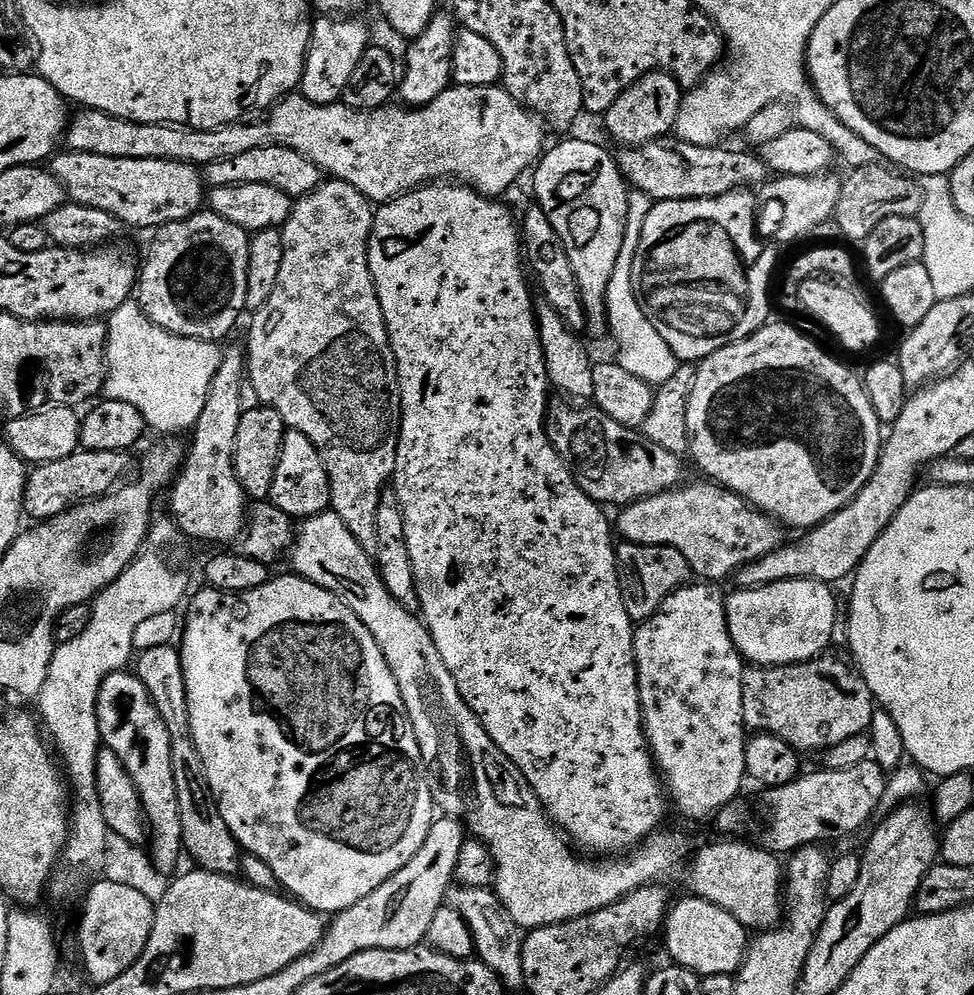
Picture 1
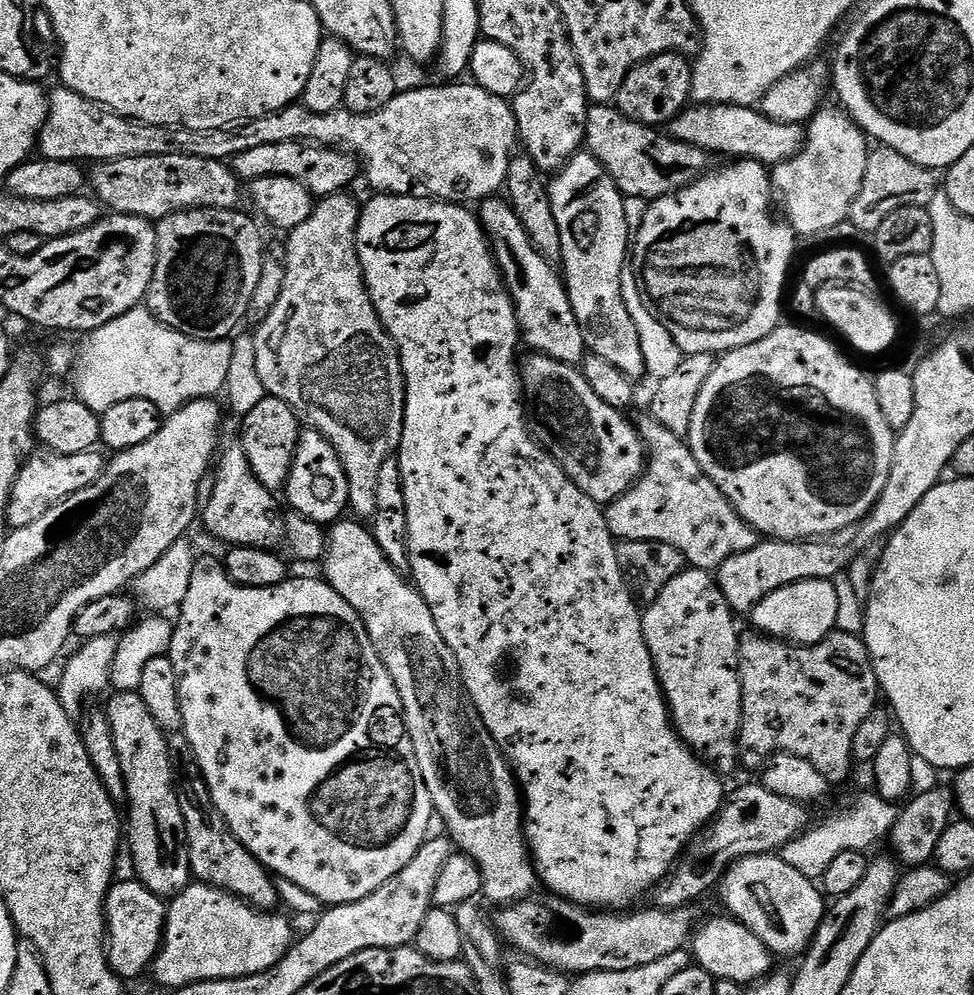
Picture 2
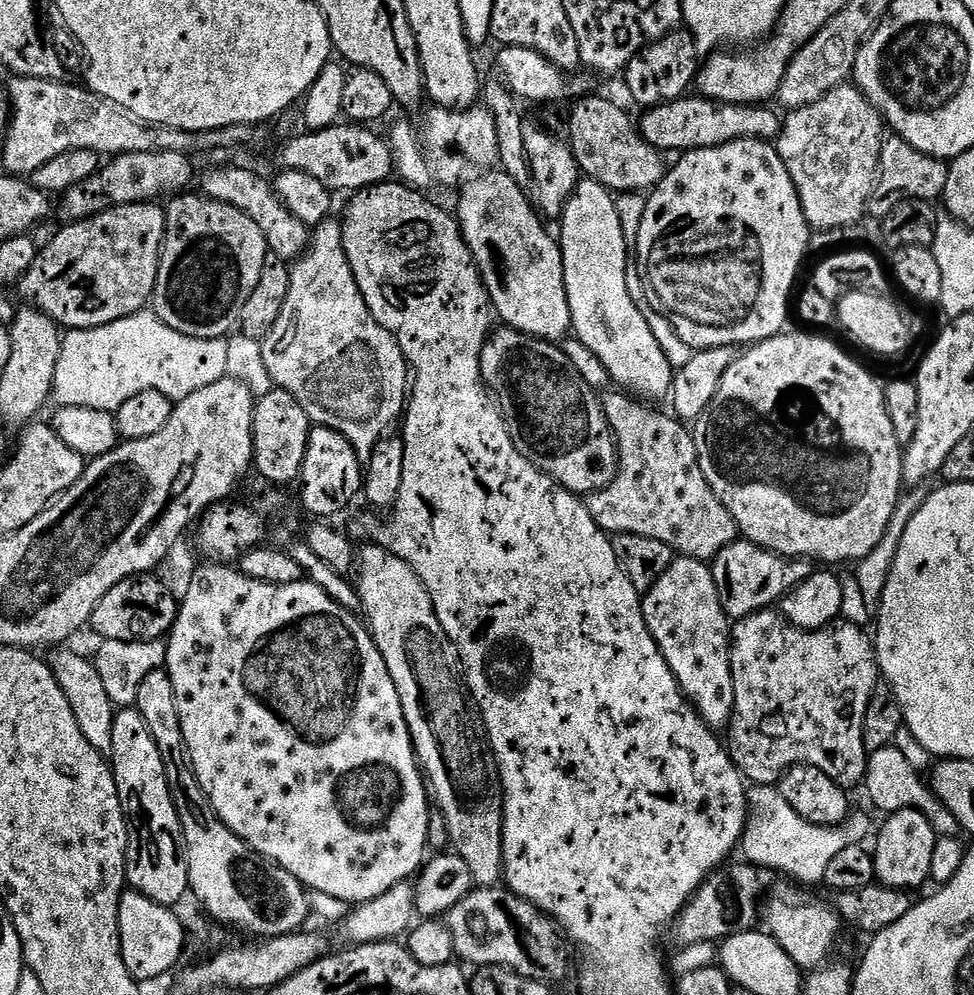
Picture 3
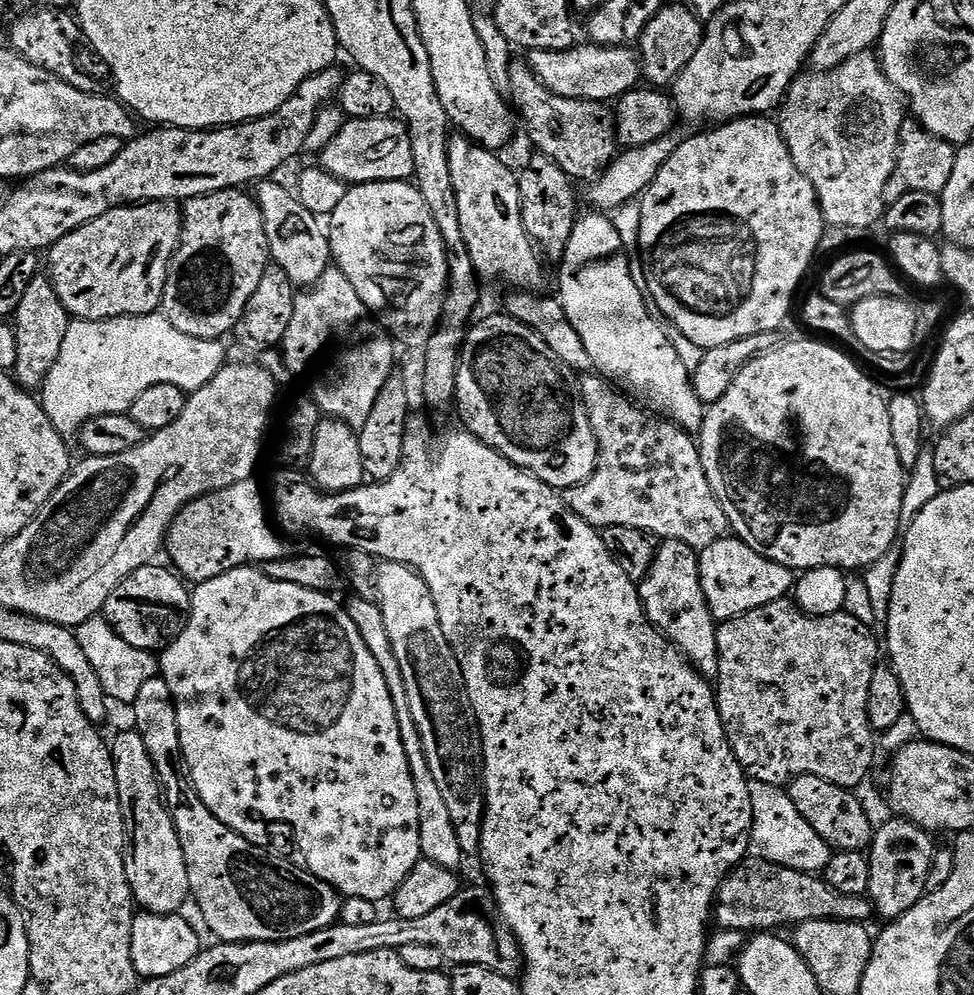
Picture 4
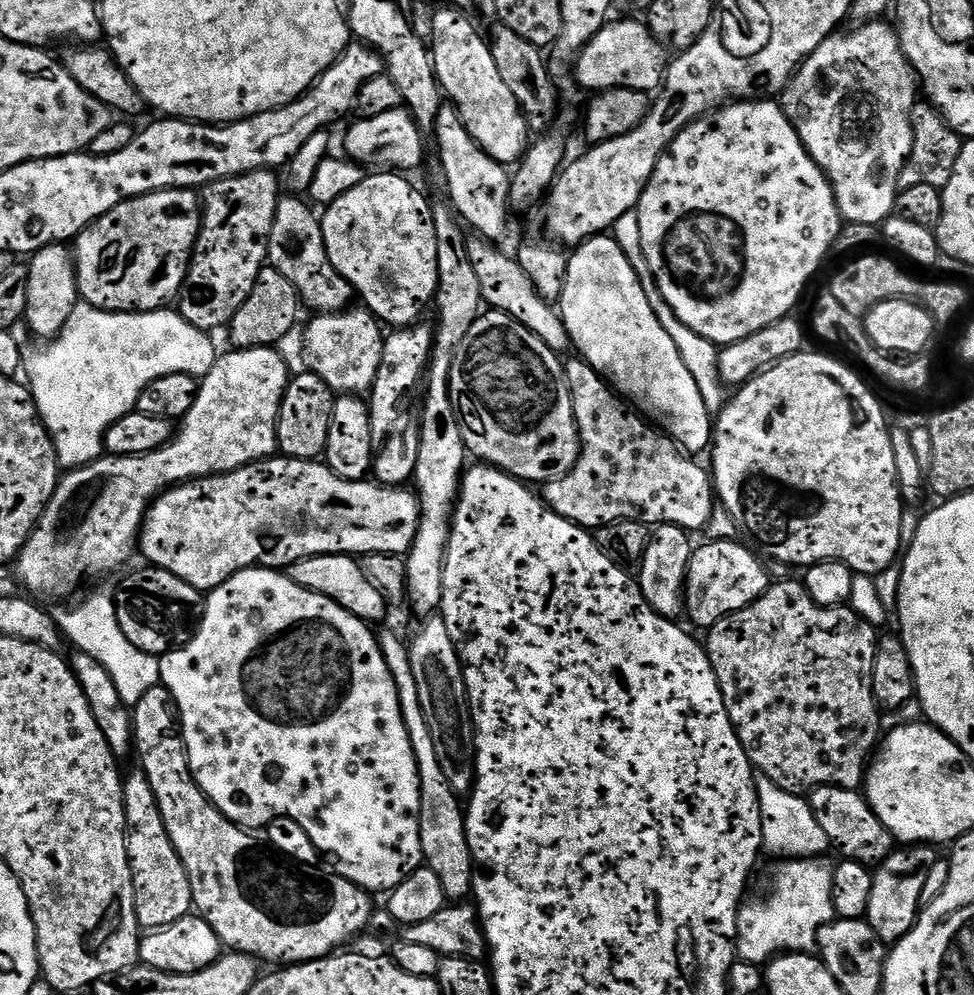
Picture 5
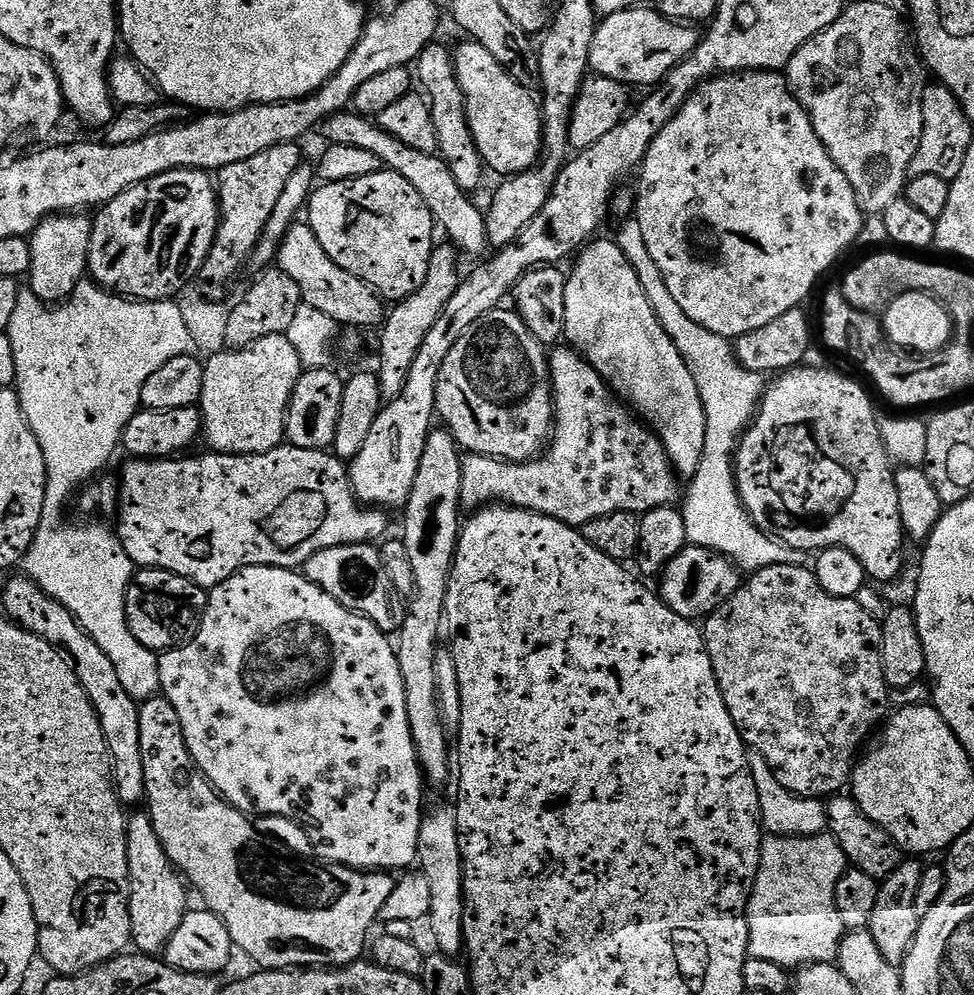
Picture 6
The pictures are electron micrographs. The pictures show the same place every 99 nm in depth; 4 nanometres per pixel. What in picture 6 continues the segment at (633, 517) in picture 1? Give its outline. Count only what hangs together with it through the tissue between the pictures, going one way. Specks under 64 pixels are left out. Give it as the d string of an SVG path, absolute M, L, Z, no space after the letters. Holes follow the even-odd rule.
M556 346L550 352L550 371L552 373L552 407L554 409L554 429L553 438L550 442L548 451L534 460L525 462L513 462L511 460L496 460L492 456L478 456L468 454L460 462L460 503L465 509L479 510L489 506L507 506L510 508L521 508L527 512L537 512L543 516L554 518L563 524L573 526L583 526L594 518L602 518L606 514L618 514L619 512L635 512L643 514L655 508L669 507L670 500L667 496L672 492L672 480L674 473L672 464L668 461L662 442L651 428L645 426L621 401L615 392L605 384L604 380L593 370L588 361L571 346Z

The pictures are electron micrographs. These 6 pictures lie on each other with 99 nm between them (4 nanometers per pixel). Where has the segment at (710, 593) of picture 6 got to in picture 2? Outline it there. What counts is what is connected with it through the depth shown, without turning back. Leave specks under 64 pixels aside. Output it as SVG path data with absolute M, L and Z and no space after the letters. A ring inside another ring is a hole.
M771 538L761 539L760 543L754 546L754 550L746 550L742 554L734 554L734 558L726 558L726 562L722 562L722 566L715 573L716 583L719 584L722 594L726 598L726 602L732 607L733 613L744 614L751 613L754 606L758 606L758 602L762 602L762 598L766 598L766 594L774 594L774 590L782 590L782 586L790 586L794 582L802 582L803 580L830 580L833 581L835 576L847 572L851 566L854 557L854 549L848 544L832 544L836 542L801 542L798 540L774 540Z

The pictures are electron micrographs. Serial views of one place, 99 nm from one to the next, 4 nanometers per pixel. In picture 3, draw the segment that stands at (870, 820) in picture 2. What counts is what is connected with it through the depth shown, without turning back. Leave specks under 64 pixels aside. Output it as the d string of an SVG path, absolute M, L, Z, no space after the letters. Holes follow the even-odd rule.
M753 785L748 791L749 816L740 843L743 859L761 870L778 870L806 884L821 883L831 859L850 845L865 843L871 835L869 818L853 811L839 828L820 827L797 814L777 787Z

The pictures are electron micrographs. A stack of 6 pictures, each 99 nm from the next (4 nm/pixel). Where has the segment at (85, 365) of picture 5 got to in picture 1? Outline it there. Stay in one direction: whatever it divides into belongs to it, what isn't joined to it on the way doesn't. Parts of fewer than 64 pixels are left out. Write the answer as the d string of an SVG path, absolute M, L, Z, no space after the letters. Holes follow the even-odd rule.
M129 302L118 306L112 315L107 317L108 325L108 371L104 377L103 395L110 400L130 402L130 406L138 406L145 425L156 432L164 434L187 433L195 429L198 418L202 418L202 406L206 406L206 398L210 394L210 384L214 382L214 374L218 374L218 366L222 355L219 343L210 340L195 340L185 336L175 336L162 330L140 308L139 303Z

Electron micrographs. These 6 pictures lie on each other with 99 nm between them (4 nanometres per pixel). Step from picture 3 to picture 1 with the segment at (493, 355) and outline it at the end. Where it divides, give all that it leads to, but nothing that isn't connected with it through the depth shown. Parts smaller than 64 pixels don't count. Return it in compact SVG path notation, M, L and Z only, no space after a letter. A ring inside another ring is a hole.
M556 399L548 405L548 437L572 469L578 486L597 504L627 506L685 483L685 461L670 450L662 450L658 442L650 442L643 431L614 422L601 408Z

